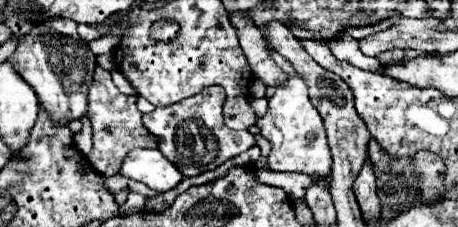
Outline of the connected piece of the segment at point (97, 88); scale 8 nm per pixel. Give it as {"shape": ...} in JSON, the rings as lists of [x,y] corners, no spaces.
{"shape":[[[97,67],[93,75],[93,85],[89,89],[89,109],[87,117],[93,125],[93,149],[87,155],[89,163],[105,177],[111,177],[119,173],[121,159],[127,155],[127,151],[135,147],[157,147],[157,137],[153,137],[141,123],[141,111],[135,105],[135,95],[123,95],[115,83],[111,81],[111,73]]]}

